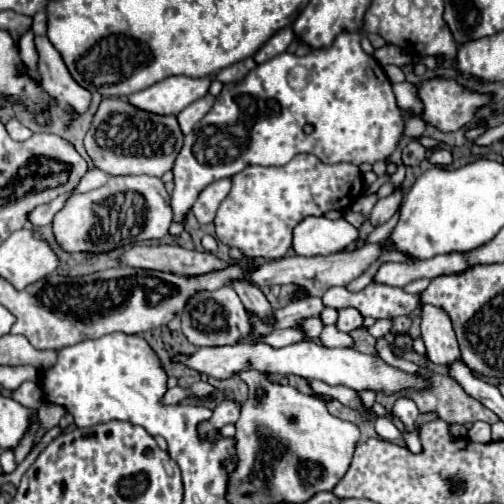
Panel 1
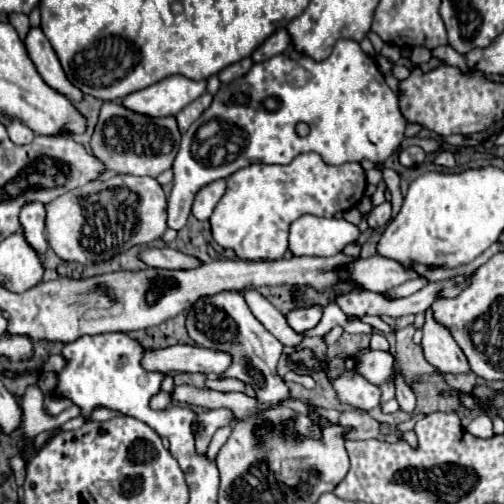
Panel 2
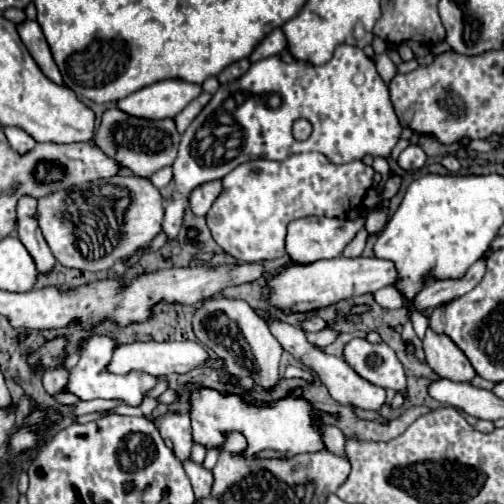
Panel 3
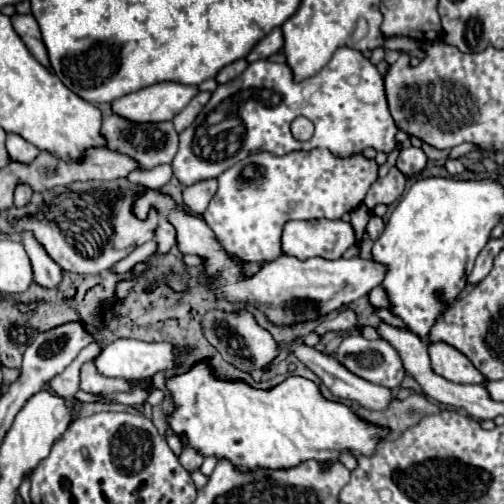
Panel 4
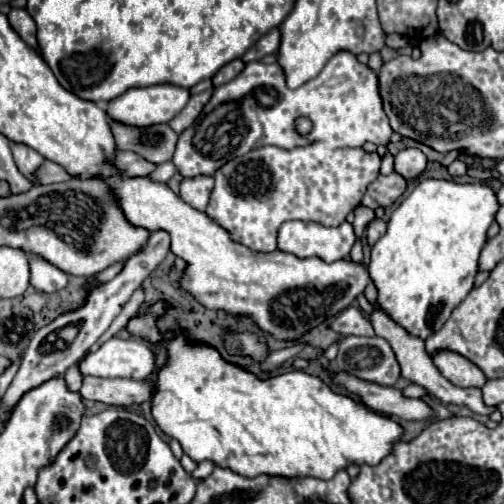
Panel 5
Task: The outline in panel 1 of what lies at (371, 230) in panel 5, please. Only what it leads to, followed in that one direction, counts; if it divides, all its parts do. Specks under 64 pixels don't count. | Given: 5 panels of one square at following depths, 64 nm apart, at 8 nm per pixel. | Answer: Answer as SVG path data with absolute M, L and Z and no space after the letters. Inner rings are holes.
M392 192L388 198L378 200L374 210L372 210L372 214L370 214L370 224L372 226L380 226L386 220L390 220L390 216L398 210L400 202L402 202L402 192Z

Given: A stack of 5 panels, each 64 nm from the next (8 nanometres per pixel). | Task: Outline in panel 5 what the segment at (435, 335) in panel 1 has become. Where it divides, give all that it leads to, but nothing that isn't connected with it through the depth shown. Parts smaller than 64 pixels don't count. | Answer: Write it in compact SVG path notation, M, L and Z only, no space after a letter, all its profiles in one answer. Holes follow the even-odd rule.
M438 352L434 358L436 368L444 378L460 388L482 388L486 384L484 372L456 352Z

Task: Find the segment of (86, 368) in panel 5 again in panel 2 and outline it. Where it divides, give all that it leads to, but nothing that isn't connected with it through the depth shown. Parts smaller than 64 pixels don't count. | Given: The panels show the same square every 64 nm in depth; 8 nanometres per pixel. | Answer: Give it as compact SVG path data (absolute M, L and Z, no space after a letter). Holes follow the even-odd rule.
M176 344L166 348L144 348L142 366L148 372L204 372L220 374L230 366L230 356L226 352L214 352L202 346Z

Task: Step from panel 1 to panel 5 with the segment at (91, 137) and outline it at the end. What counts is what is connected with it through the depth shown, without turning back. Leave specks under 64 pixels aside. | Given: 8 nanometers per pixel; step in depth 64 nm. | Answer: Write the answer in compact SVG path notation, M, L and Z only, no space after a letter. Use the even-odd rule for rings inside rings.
M110 122L110 124L118 150L132 150L154 164L172 160L178 134L172 132L168 124L156 124L148 128L124 126L120 122Z

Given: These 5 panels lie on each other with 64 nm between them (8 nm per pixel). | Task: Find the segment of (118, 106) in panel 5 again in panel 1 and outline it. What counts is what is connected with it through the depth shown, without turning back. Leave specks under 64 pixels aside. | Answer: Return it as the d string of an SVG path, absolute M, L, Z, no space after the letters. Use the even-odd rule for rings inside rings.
M170 76L146 90L128 96L128 102L150 114L178 114L194 100L202 98L210 88L210 78Z

